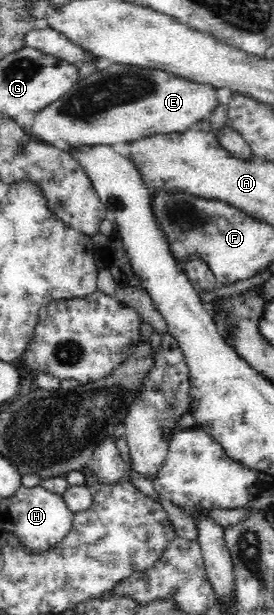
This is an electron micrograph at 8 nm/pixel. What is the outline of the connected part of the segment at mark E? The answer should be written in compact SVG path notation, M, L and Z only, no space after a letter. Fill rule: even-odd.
M114 63L102 70L92 72L85 79L77 80L63 97L39 111L33 124L29 125L31 127L29 132L37 140L43 140L67 151L68 145L109 144L111 146L114 143L127 143L129 140L149 136L155 132L188 131L198 122L210 120L211 113L218 107L217 90L214 84L188 80L184 76L173 75L173 72L165 71L164 68Z

